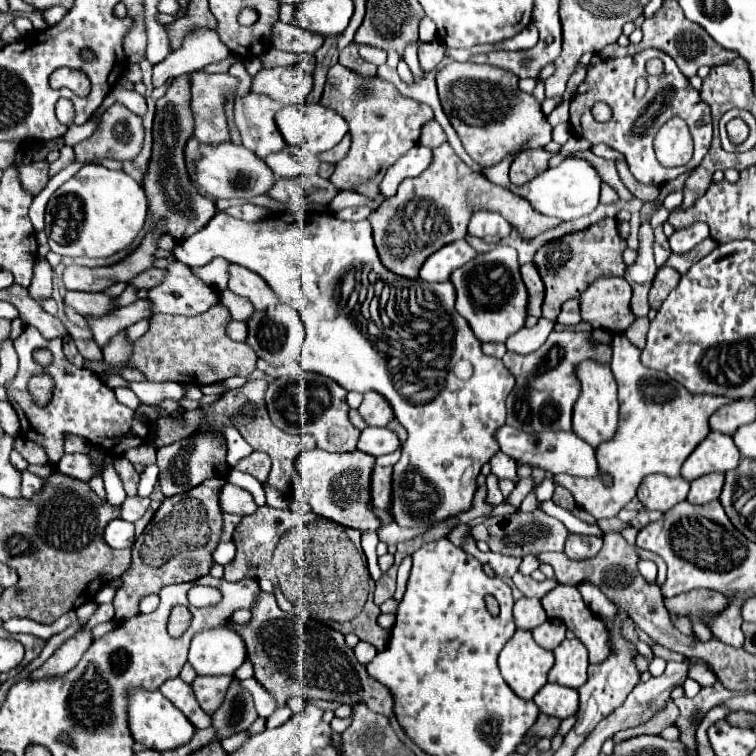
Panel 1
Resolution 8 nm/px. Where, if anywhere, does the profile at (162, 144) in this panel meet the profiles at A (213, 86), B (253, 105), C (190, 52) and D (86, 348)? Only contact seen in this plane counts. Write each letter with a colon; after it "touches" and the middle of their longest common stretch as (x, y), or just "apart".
A: touches (190, 104)
B: apart
C: touches (182, 74)
D: apart

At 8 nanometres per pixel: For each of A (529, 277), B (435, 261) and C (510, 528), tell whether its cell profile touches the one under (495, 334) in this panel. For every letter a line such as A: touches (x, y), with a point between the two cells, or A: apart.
A: touches (525, 288)
B: touches (462, 266)
C: apart

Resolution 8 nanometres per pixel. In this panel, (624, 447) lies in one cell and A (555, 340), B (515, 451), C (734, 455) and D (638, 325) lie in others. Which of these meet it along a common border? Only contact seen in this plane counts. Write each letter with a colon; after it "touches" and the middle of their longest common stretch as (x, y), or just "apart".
A: touches (611, 353)
B: touches (591, 477)
C: touches (691, 453)
D: touches (631, 342)

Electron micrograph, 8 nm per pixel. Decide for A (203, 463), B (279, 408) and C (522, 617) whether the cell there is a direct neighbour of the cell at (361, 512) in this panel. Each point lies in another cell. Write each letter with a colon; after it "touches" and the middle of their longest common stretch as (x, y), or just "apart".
A: touches (296, 458)
B: touches (335, 452)
C: apart

